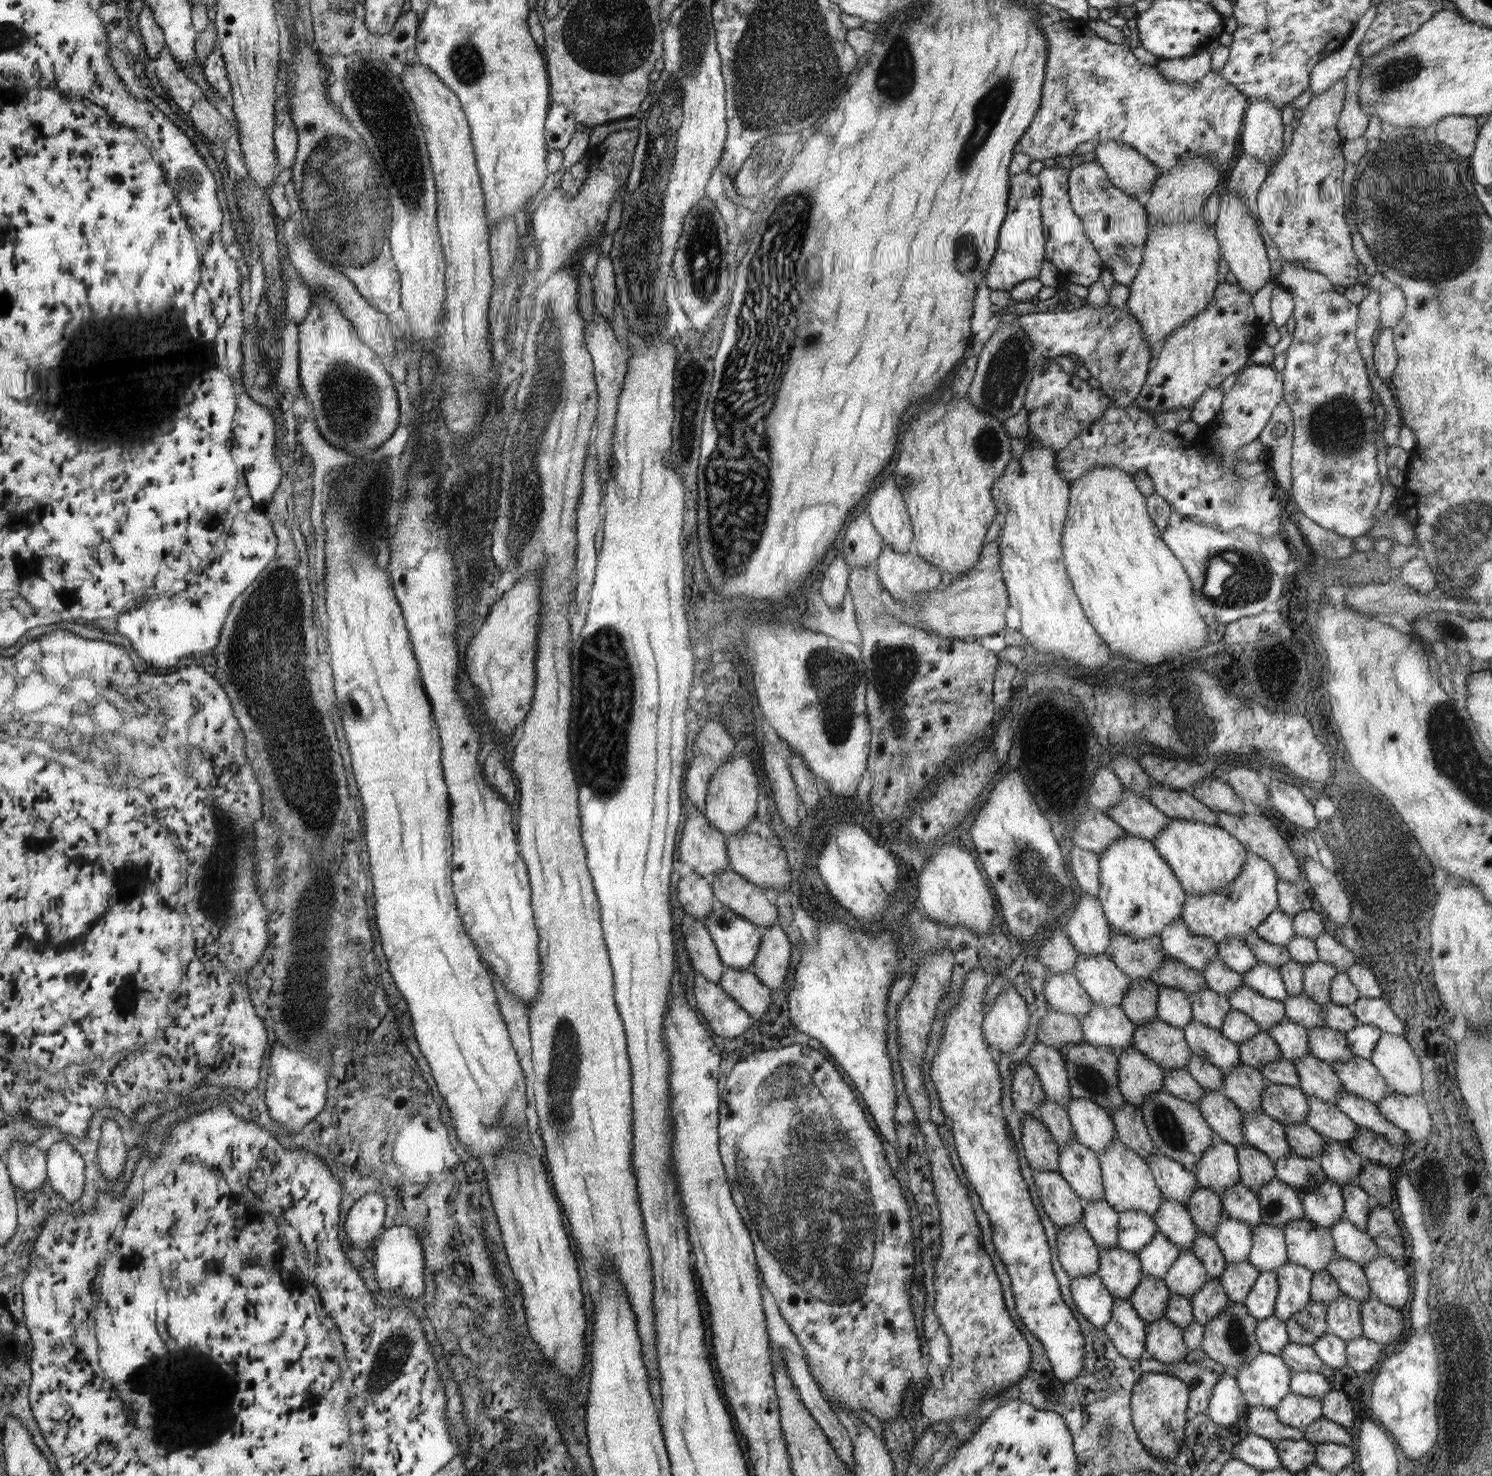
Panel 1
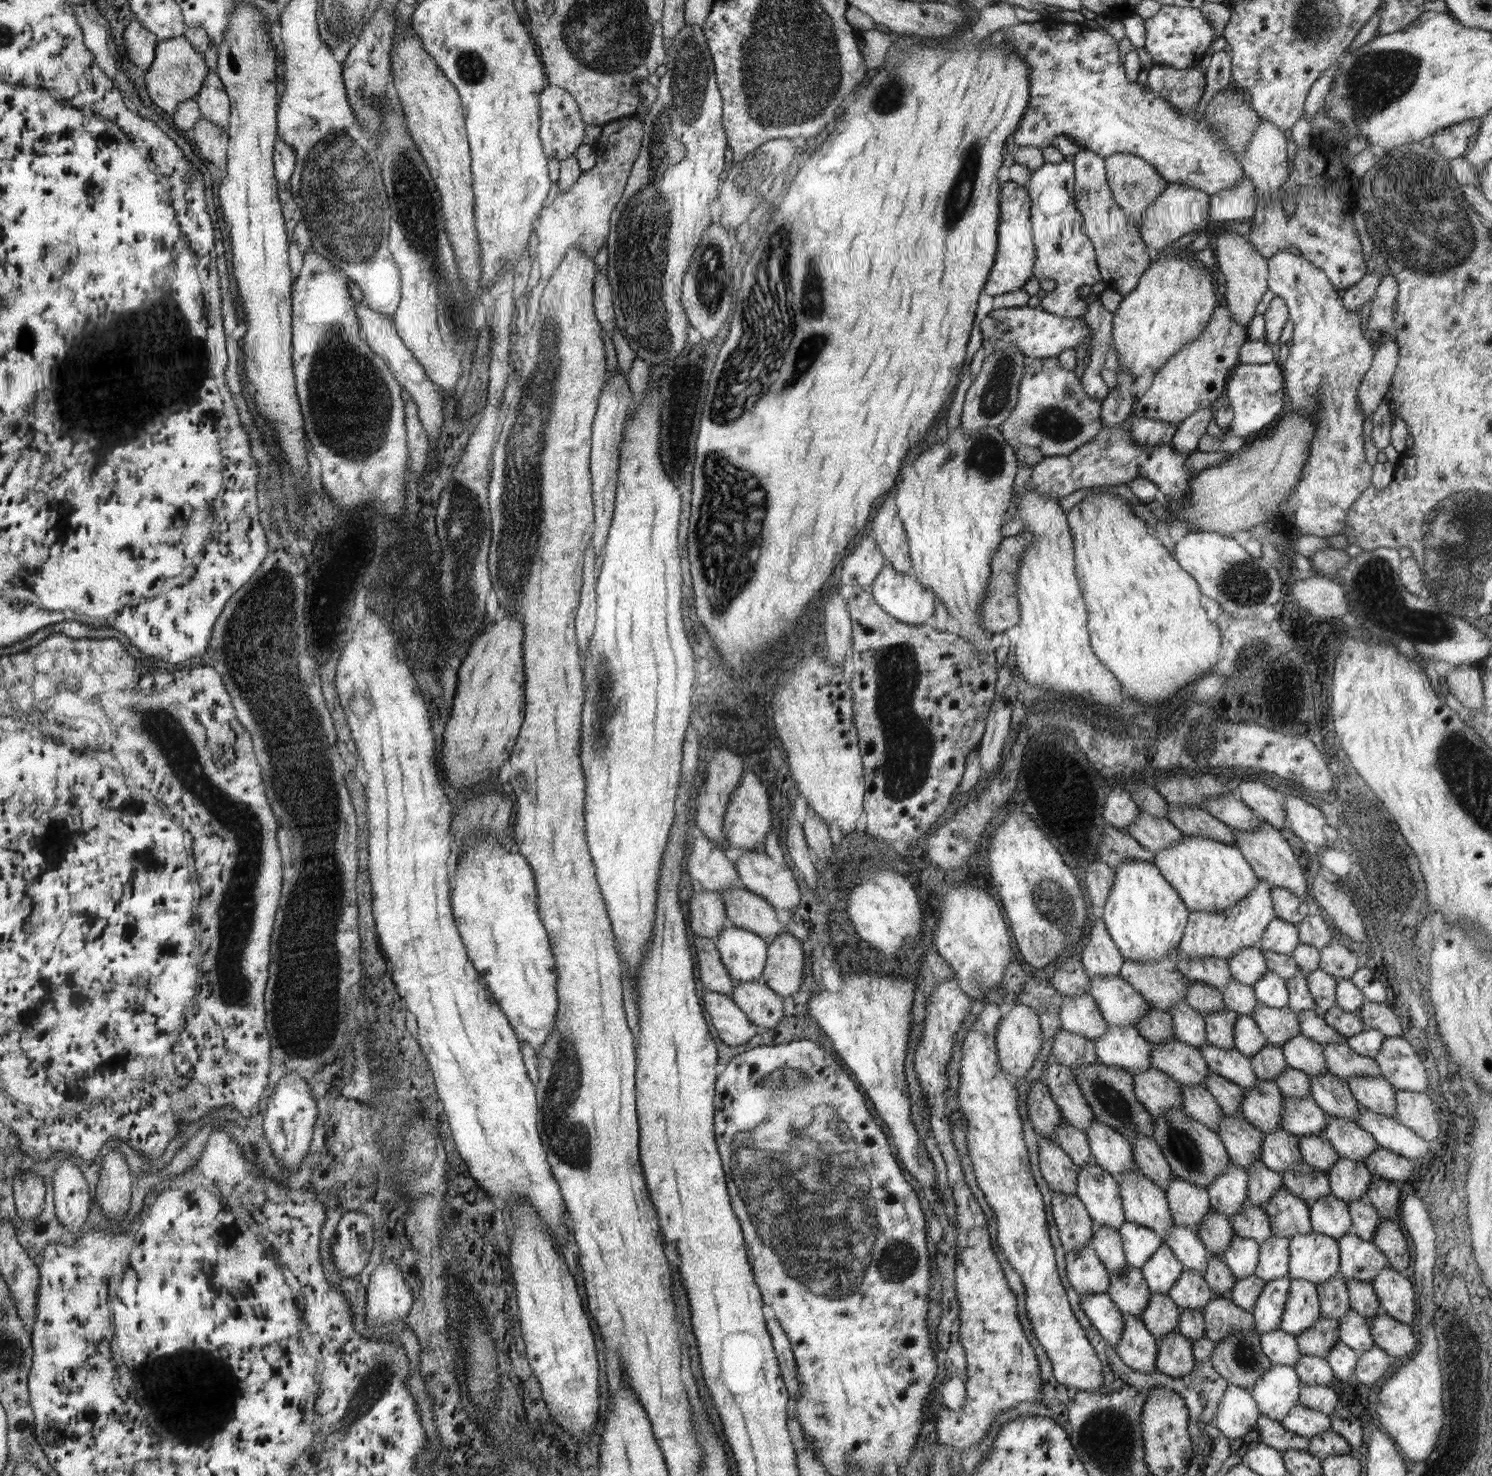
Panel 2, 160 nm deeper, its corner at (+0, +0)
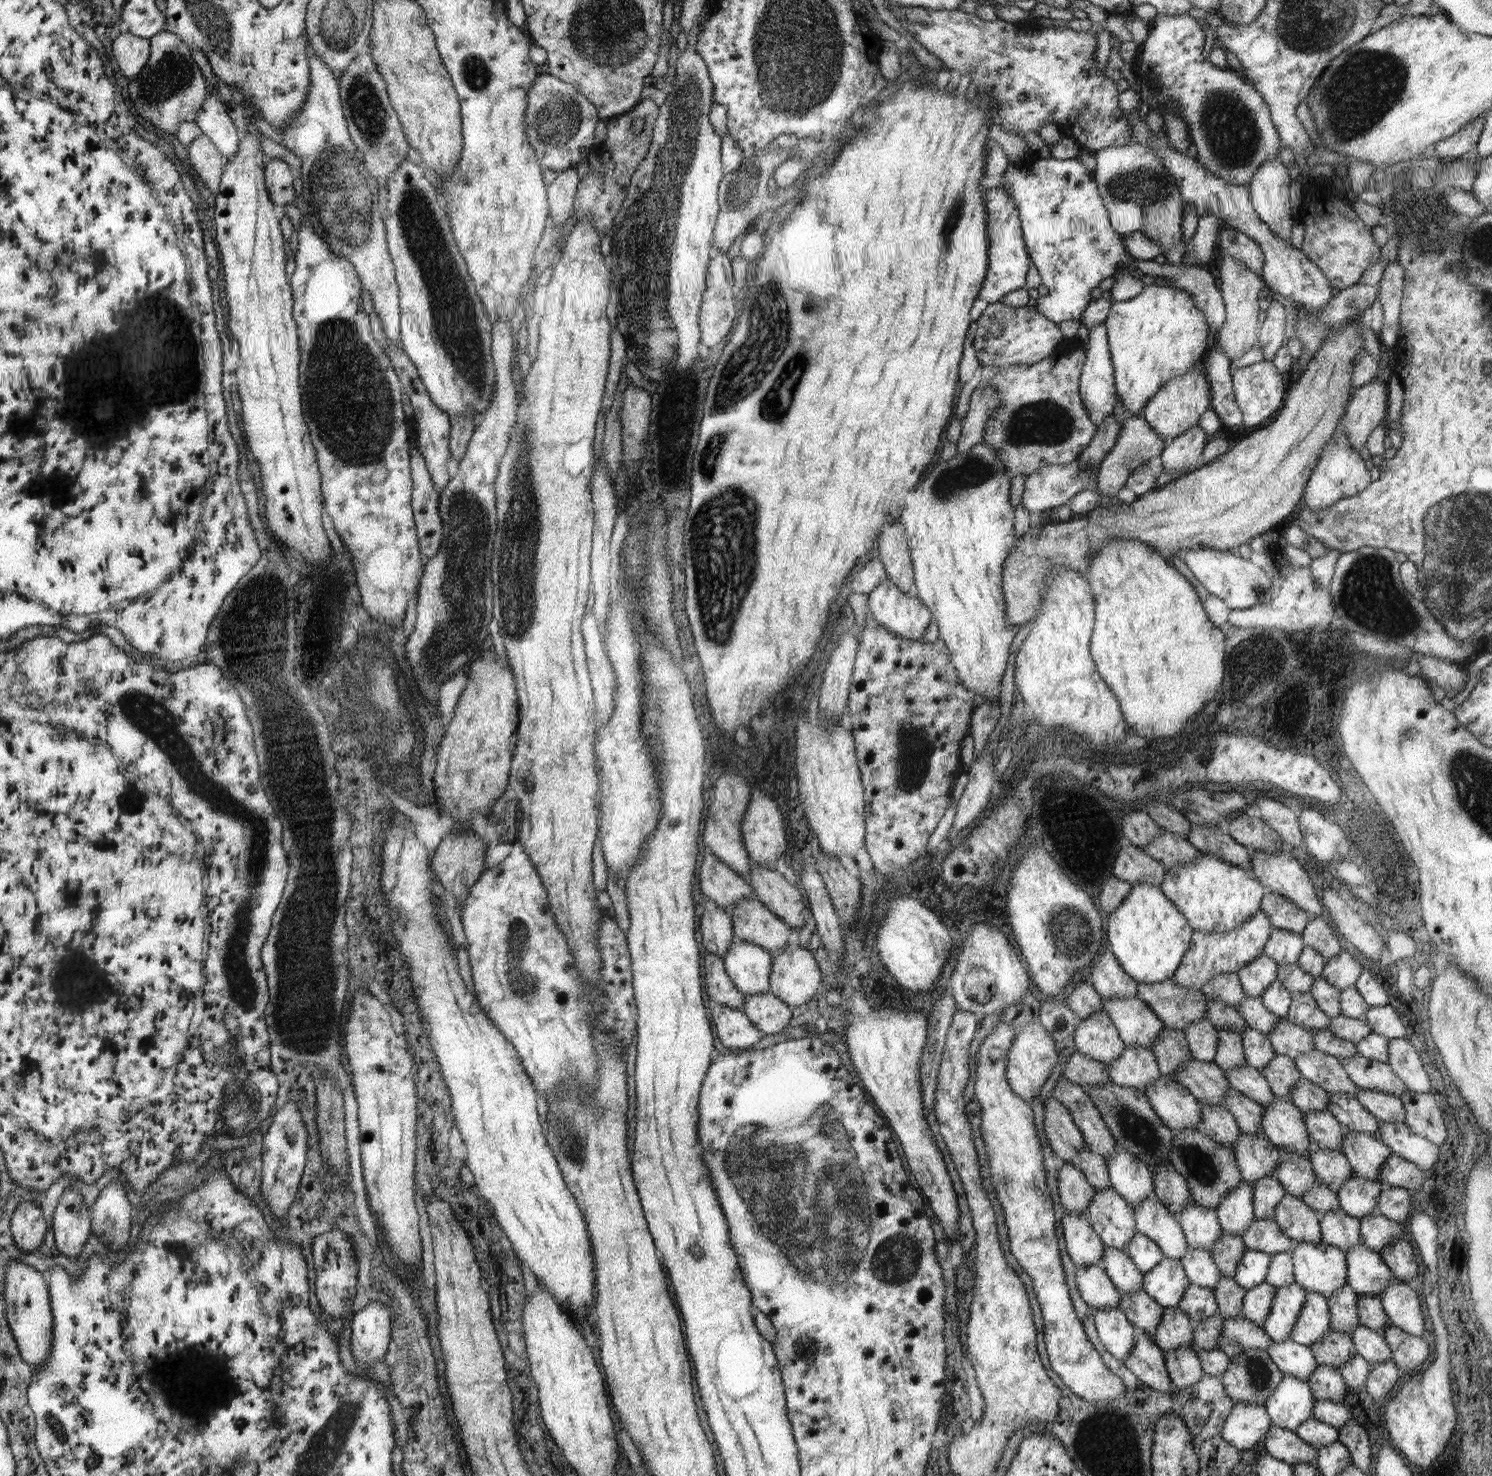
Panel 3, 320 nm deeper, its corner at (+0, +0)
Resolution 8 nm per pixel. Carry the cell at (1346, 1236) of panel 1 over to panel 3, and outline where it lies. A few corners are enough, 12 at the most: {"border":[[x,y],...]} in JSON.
{"border":[[1363,1243],[1346,1252],[1347,1285],[1377,1294],[1397,1278]]}

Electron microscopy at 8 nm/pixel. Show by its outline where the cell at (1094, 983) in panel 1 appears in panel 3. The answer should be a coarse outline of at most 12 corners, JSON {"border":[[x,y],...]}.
{"border":[[1137,996],[1103,1000],[1126,1047],[1152,1047],[1164,1023]]}

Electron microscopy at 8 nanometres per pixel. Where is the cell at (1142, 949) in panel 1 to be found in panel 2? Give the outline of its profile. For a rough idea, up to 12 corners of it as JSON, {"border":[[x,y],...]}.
{"border":[[1170,957],[1124,959],[1120,977],[1149,1006],[1169,1012],[1191,985]]}

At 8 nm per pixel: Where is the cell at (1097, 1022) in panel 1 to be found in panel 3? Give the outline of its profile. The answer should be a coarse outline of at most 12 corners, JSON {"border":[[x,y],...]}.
{"border":[[1124,1046],[1114,1084],[1140,1091],[1161,1076],[1154,1053]]}

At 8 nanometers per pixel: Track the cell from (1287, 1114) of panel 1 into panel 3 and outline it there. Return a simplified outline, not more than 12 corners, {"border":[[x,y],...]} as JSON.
{"border":[[1327,1109],[1304,1114],[1313,1147],[1342,1150],[1343,1124]]}

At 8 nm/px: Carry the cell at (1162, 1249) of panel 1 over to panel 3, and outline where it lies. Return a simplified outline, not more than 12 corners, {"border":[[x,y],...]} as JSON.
{"border":[[1179,1259],[1143,1275],[1143,1289],[1163,1308],[1178,1307],[1189,1280]]}

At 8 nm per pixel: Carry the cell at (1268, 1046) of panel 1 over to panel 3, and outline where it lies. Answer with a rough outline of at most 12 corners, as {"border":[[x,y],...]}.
{"border":[[1275,1054],[1261,1073],[1278,1098],[1301,1080],[1295,1062]]}

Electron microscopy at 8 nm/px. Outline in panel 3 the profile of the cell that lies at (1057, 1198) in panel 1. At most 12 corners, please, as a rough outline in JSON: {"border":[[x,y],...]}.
{"border":[[1065,1212],[1061,1239],[1075,1266],[1101,1262],[1105,1246],[1086,1212]]}

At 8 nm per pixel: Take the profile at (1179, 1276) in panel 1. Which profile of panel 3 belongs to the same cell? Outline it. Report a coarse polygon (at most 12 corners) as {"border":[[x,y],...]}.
{"border":[[1189,1284],[1178,1306],[1194,1322],[1218,1314],[1214,1291]]}

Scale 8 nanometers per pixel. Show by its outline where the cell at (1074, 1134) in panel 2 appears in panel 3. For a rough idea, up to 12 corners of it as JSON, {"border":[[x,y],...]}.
{"border":[[1087,1146],[1073,1165],[1096,1192],[1111,1188],[1105,1158]]}

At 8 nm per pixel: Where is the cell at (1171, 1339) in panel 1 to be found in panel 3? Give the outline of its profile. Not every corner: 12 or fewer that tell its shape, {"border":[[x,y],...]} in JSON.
{"border":[[1192,1346],[1165,1352],[1174,1387],[1192,1387],[1204,1377]]}

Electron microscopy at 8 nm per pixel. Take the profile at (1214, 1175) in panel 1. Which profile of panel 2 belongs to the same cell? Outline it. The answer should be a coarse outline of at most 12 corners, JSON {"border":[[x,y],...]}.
{"border":[[1247,1169],[1212,1181],[1211,1208],[1231,1219],[1247,1204]]}

